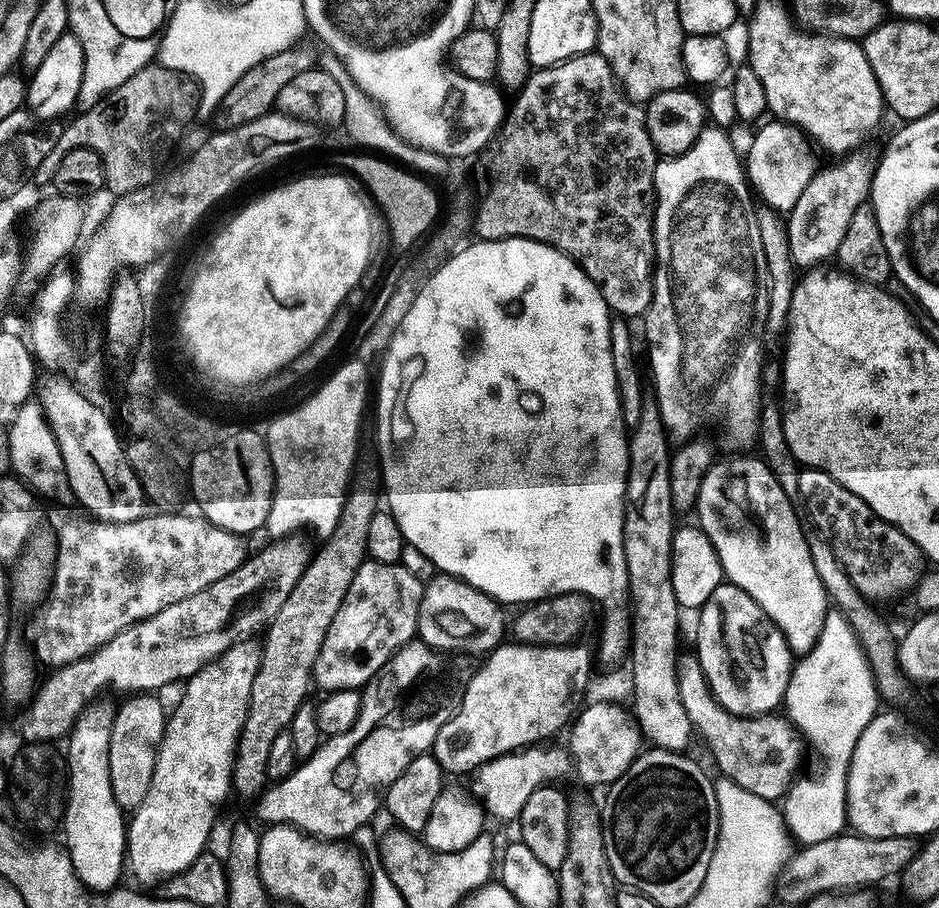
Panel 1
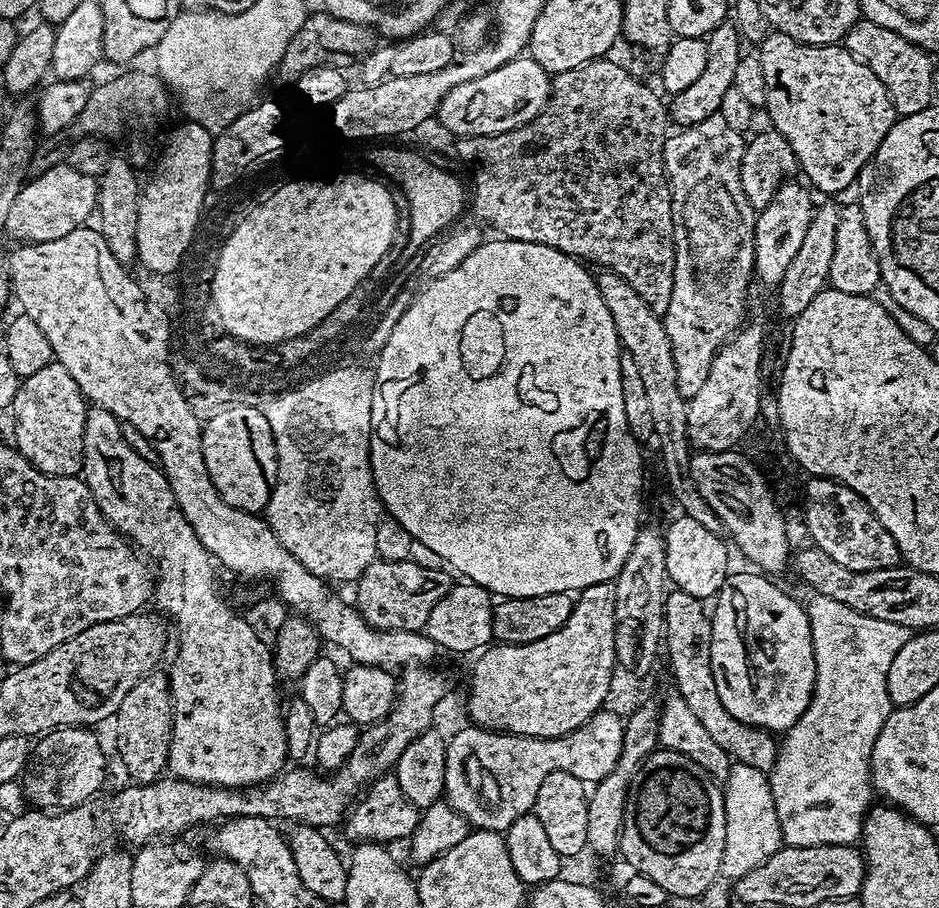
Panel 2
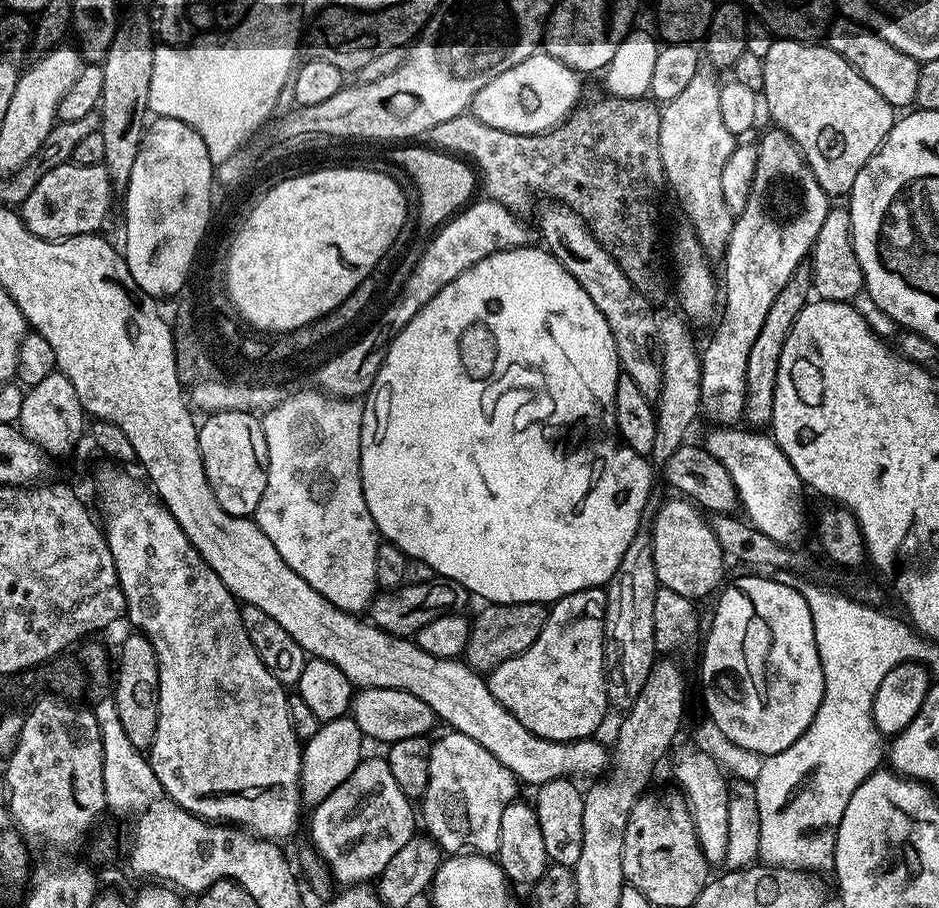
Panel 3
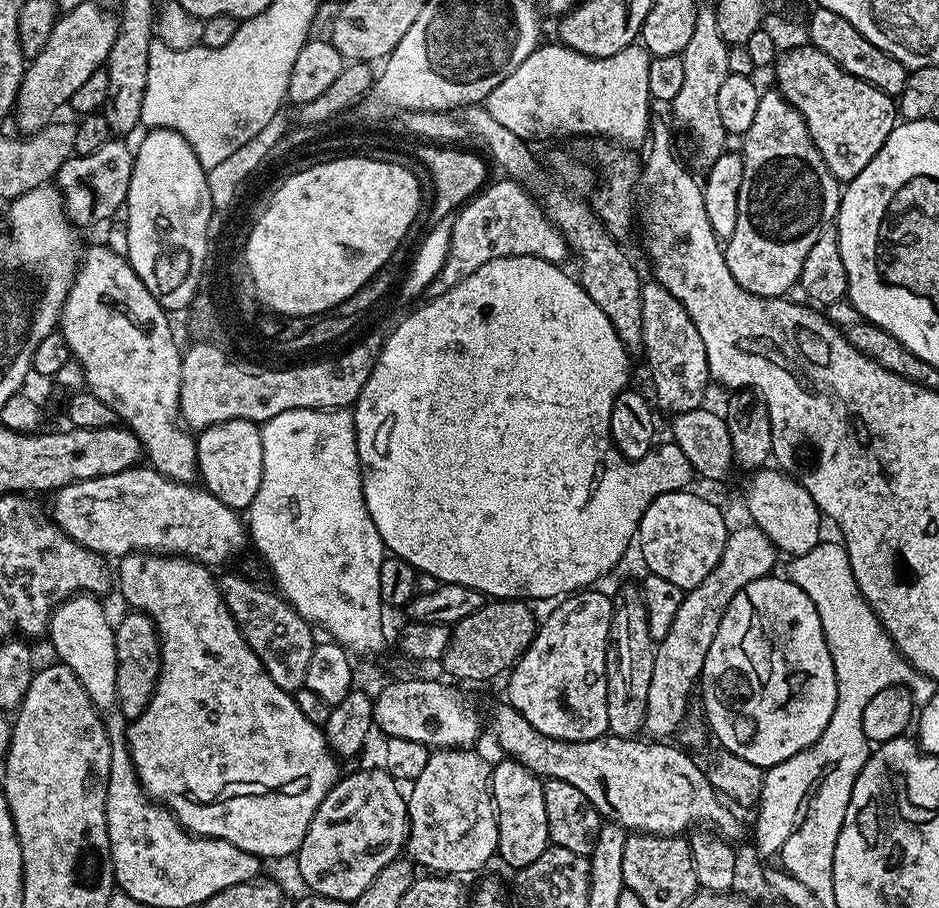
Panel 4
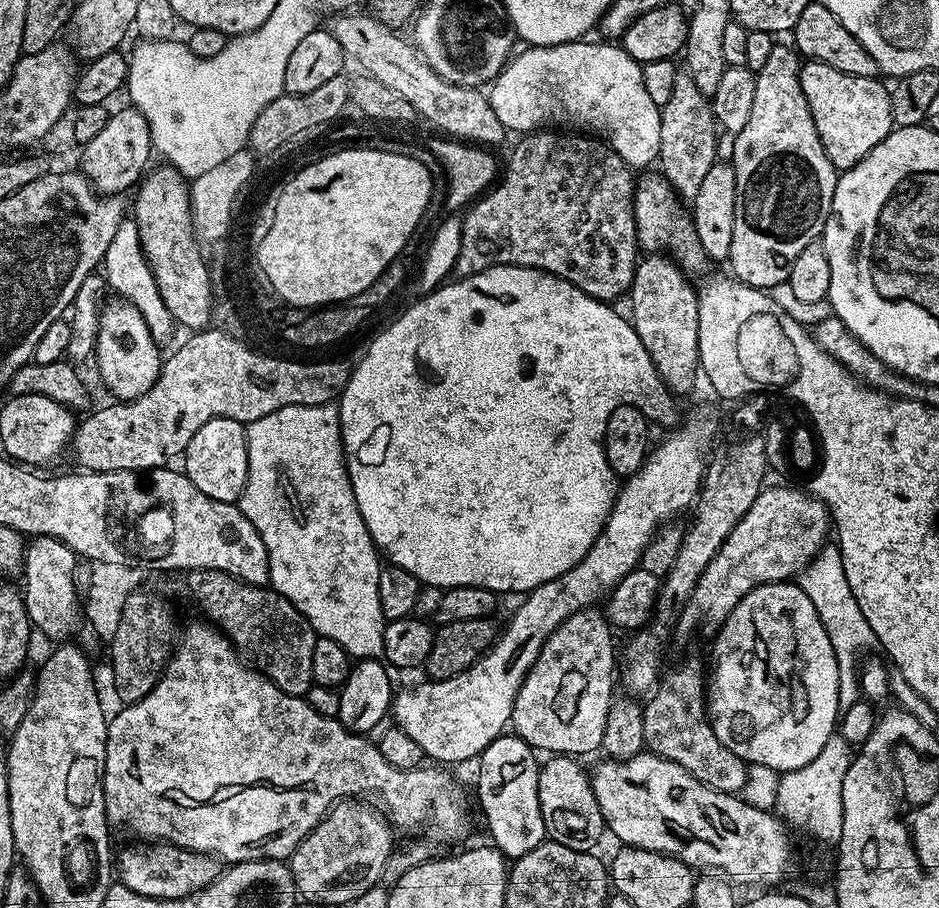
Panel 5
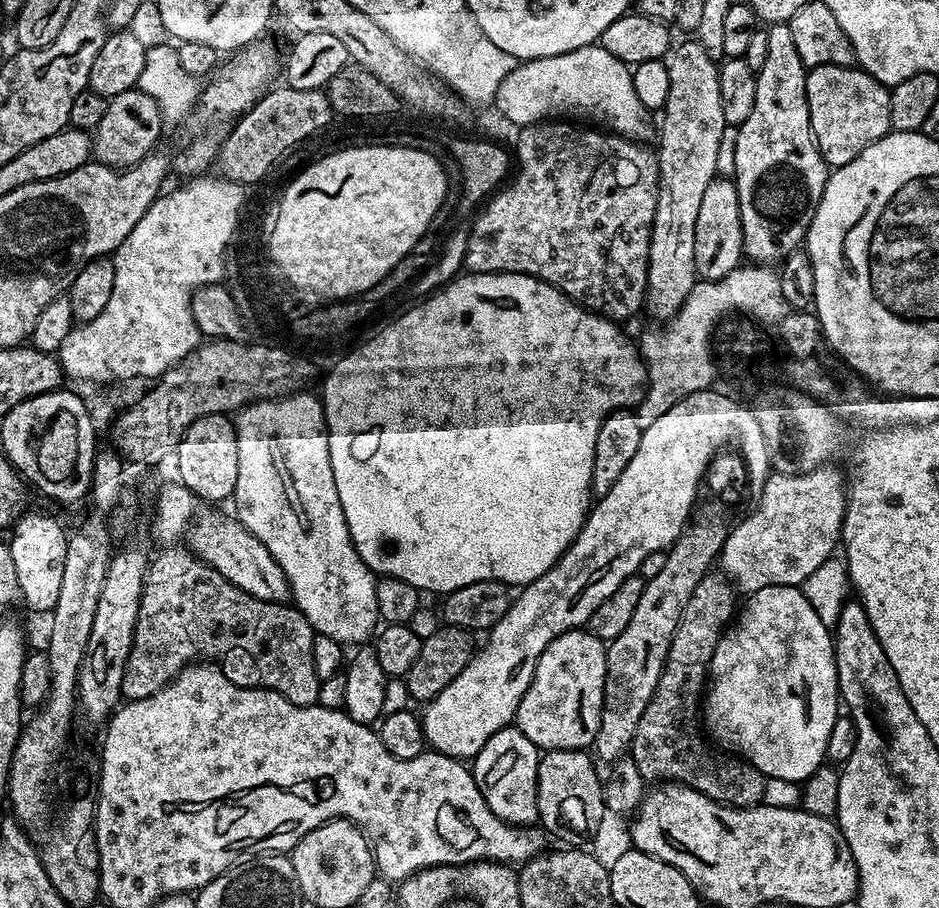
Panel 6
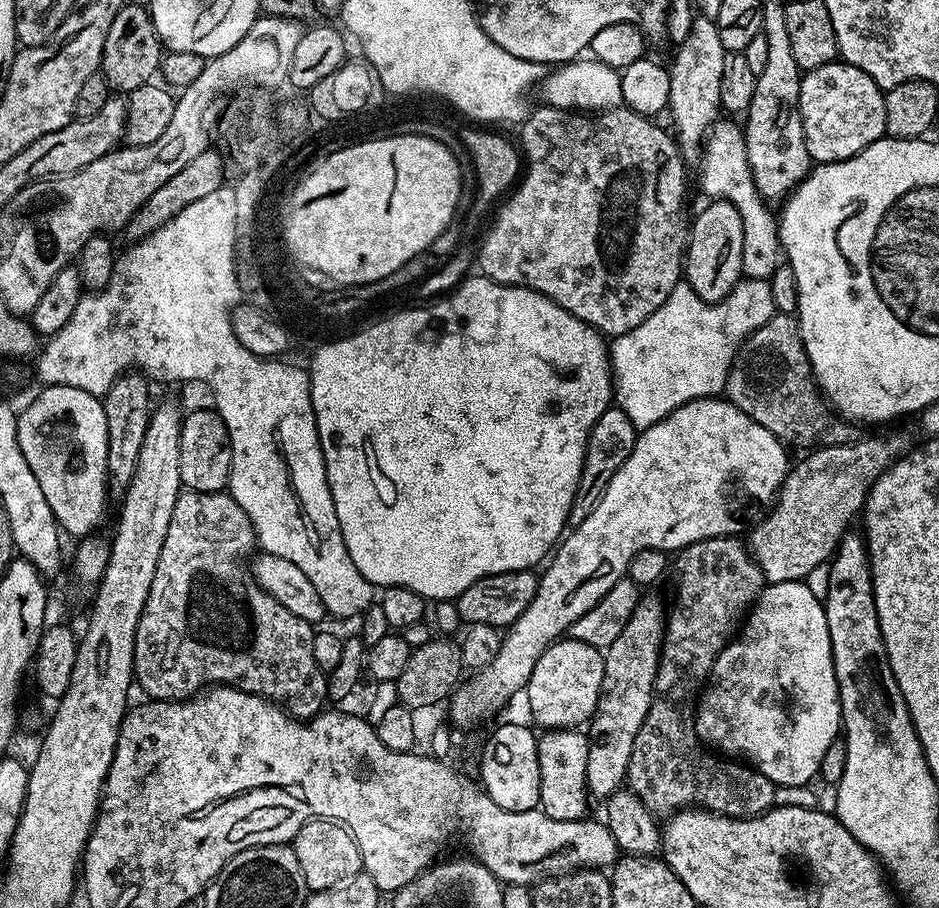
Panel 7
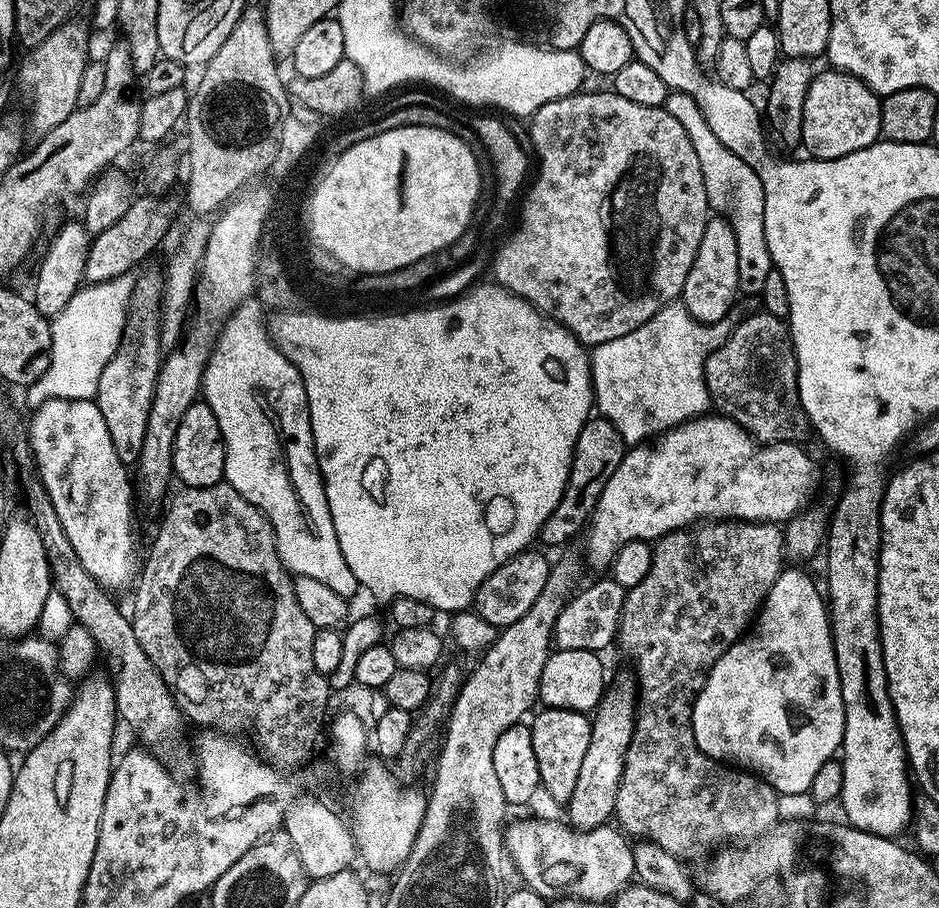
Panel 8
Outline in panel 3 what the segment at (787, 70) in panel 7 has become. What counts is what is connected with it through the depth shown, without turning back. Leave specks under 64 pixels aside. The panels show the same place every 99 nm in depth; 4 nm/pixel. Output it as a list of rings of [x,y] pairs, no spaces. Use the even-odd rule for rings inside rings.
[[[769,127],[769,132],[759,137],[756,144],[758,166],[754,170],[752,193],[744,207],[739,209],[734,220],[732,242],[728,245],[722,272],[722,308],[728,313],[724,316],[724,325],[708,340],[708,349],[703,349],[700,358],[700,399],[701,409],[716,419],[717,423],[730,426],[737,423],[744,414],[746,390],[746,362],[750,358],[750,346],[766,322],[766,313],[774,306],[774,298],[790,282],[790,278],[809,259],[812,243],[826,222],[830,207],[830,197],[814,178],[814,170],[806,162],[800,147],[790,139],[781,128]]]

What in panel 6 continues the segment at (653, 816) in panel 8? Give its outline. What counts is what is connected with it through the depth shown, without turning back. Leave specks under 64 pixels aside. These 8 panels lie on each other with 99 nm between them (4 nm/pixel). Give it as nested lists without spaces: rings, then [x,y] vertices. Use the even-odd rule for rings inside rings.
[[[716,570],[704,576],[694,594],[690,594],[690,602],[686,602],[686,610],[682,610],[682,618],[672,635],[658,686],[638,722],[630,758],[645,781],[685,784],[725,806],[755,808],[765,799],[766,777],[747,760],[713,746],[702,731],[702,697],[710,676],[712,655],[720,637],[733,623],[735,595],[732,581]]]

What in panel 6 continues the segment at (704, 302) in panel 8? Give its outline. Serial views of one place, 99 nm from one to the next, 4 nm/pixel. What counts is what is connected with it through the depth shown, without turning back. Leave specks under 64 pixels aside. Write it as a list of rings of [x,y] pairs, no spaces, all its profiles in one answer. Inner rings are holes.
[[[717,178],[706,186],[702,206],[698,209],[698,222],[694,230],[694,262],[700,280],[721,280],[730,270],[739,268],[744,256],[744,235],[738,206],[738,190],[728,178]]]

